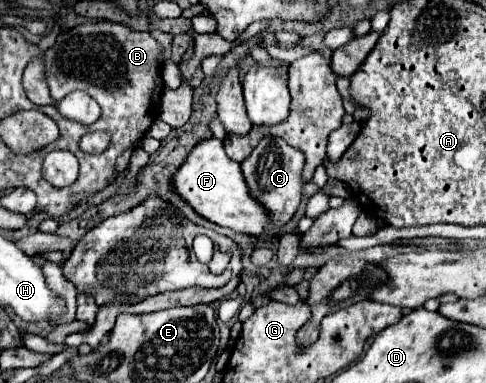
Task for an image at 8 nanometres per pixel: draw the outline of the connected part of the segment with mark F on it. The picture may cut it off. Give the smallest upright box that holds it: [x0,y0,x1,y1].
[172,137,270,235]

